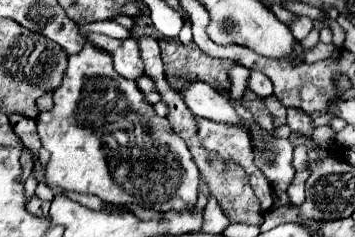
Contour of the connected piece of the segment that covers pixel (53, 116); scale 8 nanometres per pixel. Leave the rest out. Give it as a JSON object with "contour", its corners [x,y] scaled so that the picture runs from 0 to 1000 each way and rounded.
{"contour":[[[237,177],[225,219],[192,236],[175,354],[152,380],[152,456],[113,473],[101,515],[118,616],[141,633],[130,768],[146,785],[251,814],[310,861],[389,861],[445,895],[518,895],[558,844],[563,726],[518,591],[490,565],[468,498],[439,489],[434,456],[394,397],[383,346],[321,295],[315,228],[259,177]]]}

